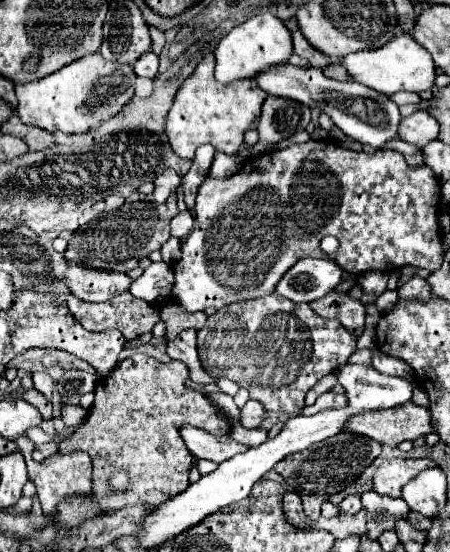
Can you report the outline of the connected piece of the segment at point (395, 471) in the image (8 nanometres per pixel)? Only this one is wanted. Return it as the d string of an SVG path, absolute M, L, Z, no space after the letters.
M390 459L384 461L374 473L372 489L382 495L400 497L400 489L414 479L422 469L432 467L430 459Z

